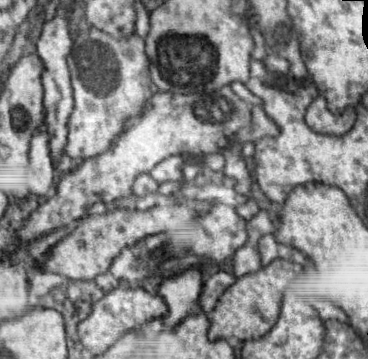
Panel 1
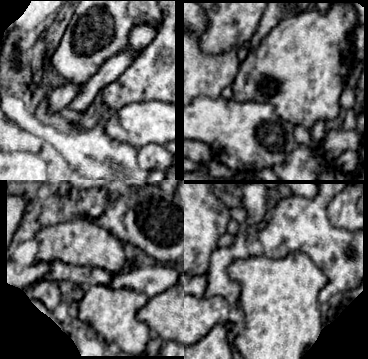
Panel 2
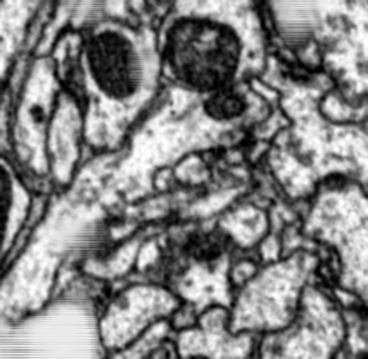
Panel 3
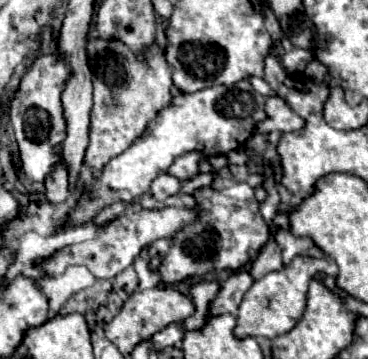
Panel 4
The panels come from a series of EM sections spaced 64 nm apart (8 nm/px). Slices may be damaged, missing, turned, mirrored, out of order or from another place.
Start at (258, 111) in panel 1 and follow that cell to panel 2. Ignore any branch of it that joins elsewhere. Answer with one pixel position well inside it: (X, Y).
(300, 171)

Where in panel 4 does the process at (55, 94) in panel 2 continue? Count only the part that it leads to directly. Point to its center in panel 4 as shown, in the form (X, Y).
(58, 183)

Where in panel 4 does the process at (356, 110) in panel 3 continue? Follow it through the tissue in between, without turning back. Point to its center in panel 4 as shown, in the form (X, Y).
(339, 116)

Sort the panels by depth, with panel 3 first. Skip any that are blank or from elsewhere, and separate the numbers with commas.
3, 1, 4, 2

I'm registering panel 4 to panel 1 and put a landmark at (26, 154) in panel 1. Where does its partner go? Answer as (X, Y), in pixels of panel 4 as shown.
(44, 155)

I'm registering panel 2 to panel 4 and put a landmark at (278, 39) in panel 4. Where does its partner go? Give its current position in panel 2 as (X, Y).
(342, 110)

